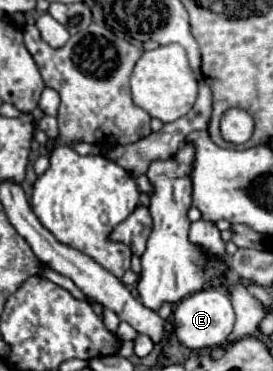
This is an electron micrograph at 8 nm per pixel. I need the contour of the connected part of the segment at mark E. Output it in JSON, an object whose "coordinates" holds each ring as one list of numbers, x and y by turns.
{"coordinates":[[209,288,209,290,199,290,183,298,177,304,173,322,175,322,175,334,183,346,187,346,189,350,203,350,203,348,215,348,225,344,235,324,235,312,233,312,229,294]]}

